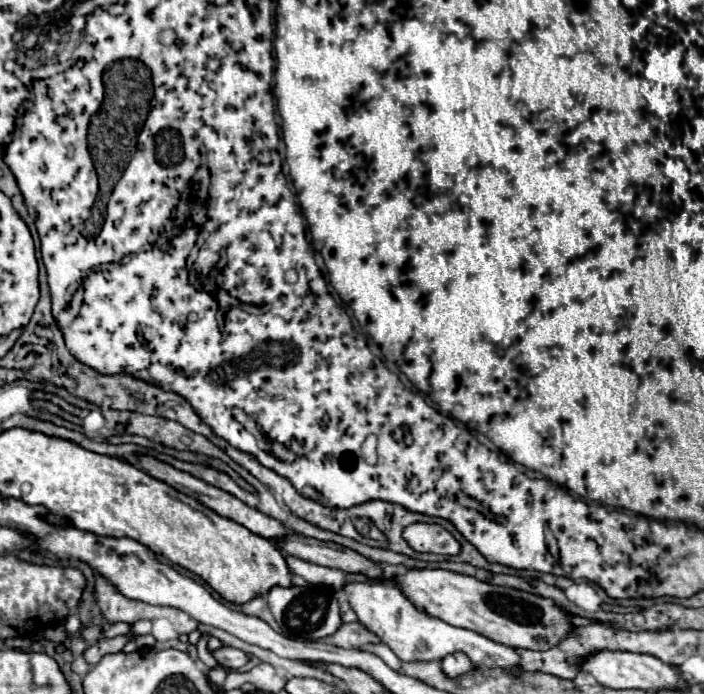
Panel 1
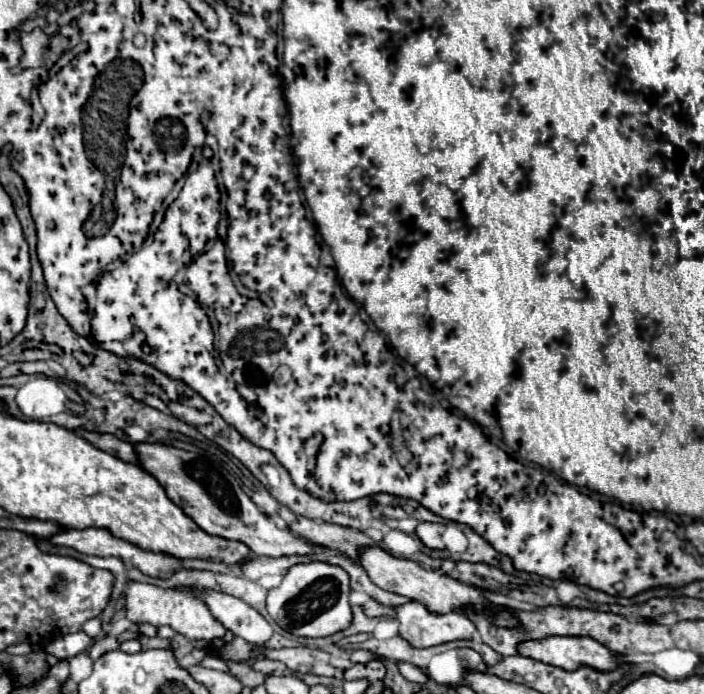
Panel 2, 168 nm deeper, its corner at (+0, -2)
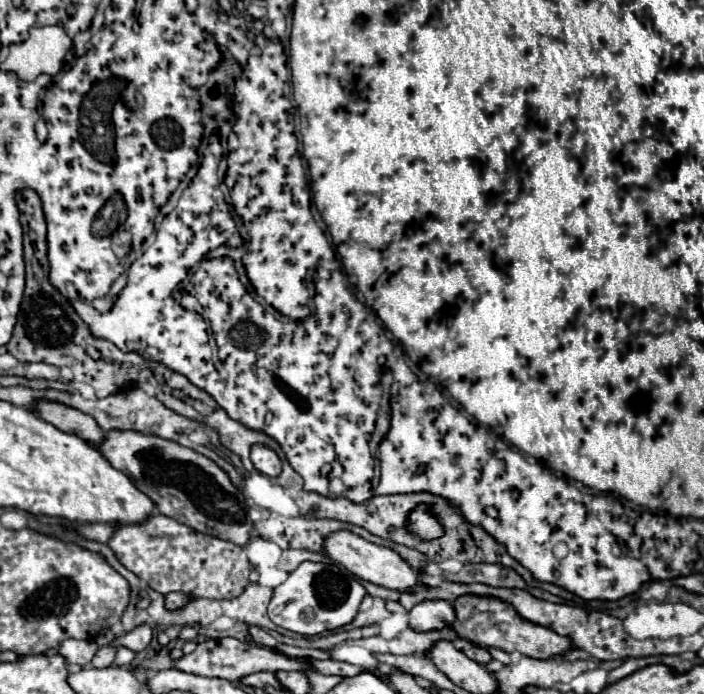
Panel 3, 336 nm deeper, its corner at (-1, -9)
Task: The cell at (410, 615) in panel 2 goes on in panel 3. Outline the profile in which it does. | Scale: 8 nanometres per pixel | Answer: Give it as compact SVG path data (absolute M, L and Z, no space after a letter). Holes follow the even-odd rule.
M435 599L435 601L421 601L411 609L411 627L419 631L427 629L443 629L455 621L455 615L451 613L451 601L447 599Z

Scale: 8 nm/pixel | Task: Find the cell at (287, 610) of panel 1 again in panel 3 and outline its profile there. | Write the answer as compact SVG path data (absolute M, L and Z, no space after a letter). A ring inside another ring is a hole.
M305 561L289 575L283 585L273 591L269 619L275 625L299 635L319 635L323 631L331 631L351 623L365 595L365 587L357 579L341 571L341 567L333 563L327 565Z

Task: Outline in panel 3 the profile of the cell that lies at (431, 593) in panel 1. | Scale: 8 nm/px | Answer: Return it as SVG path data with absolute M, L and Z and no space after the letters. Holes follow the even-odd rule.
M333 531L323 541L325 553L335 561L341 563L349 573L353 573L359 579L371 581L375 585L387 587L387 589L411 589L411 585L419 585L417 571L411 569L393 549L379 547L371 541L365 541L363 537L351 533L351 531Z

